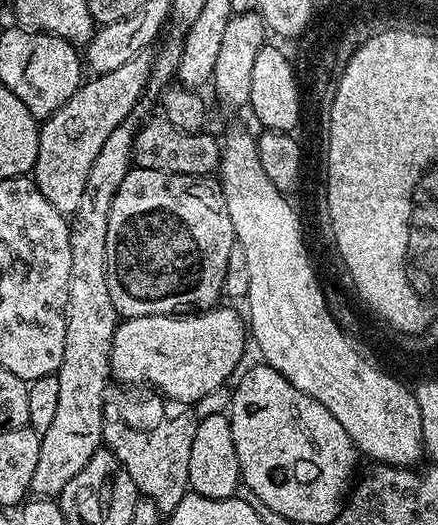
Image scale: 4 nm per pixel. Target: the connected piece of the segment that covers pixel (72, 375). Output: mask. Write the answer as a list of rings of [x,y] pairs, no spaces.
[[[137,114],[129,115],[124,122],[112,129],[108,141],[100,148],[92,169],[88,173],[88,182],[84,184],[84,194],[80,196],[80,205],[69,216],[70,244],[72,245],[72,269],[68,273],[68,305],[66,306],[66,332],[64,333],[64,361],[56,372],[60,381],[60,397],[56,404],[56,417],[52,425],[41,432],[40,457],[36,460],[36,469],[32,473],[31,492],[38,497],[57,497],[62,494],[64,485],[92,461],[92,457],[103,446],[102,426],[104,413],[102,406],[108,394],[106,378],[111,378],[110,350],[114,334],[120,322],[120,316],[112,305],[112,293],[108,293],[108,213],[112,209],[112,197],[120,189],[120,181],[132,170],[134,157],[134,138],[140,126]]]

